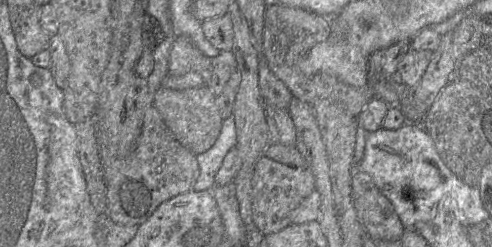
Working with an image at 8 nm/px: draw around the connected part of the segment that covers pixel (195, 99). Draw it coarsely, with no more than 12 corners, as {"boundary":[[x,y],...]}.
{"boundary":[[206,85],[161,87],[153,106],[175,139],[197,156],[224,118]]}

